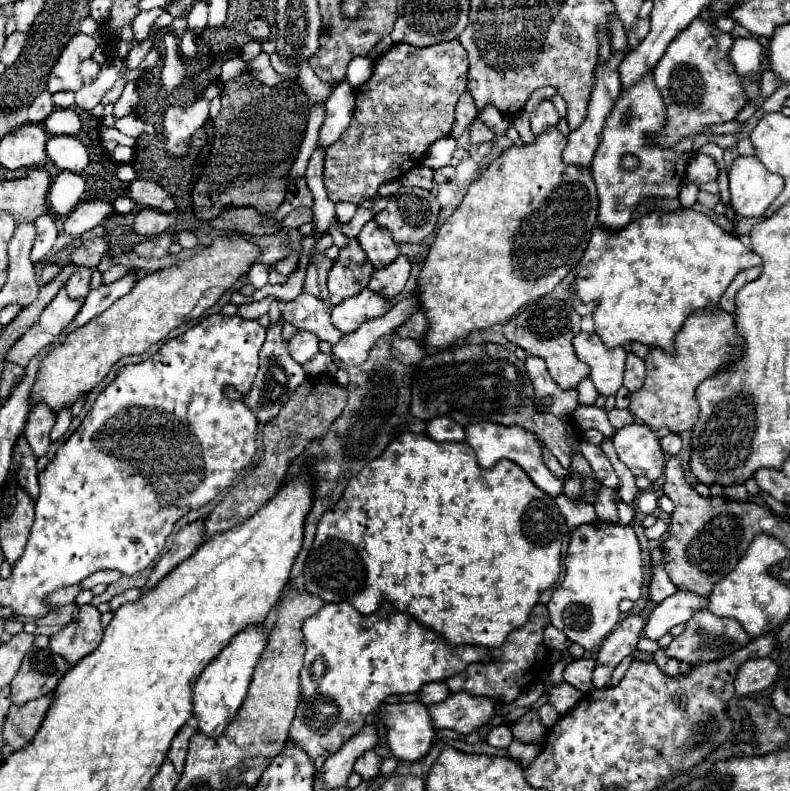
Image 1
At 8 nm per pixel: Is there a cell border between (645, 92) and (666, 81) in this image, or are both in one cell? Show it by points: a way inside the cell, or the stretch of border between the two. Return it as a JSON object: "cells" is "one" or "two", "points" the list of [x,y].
{"cells":"two","points":[[652,72],[666,107],[666,119],[663,130],[659,134],[654,134],[654,136],[648,138],[647,142],[648,144],[658,146]]}

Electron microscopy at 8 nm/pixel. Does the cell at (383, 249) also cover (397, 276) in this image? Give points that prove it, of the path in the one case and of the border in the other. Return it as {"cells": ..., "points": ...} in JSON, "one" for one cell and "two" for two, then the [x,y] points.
{"cells":"two","points":[[374,270],[384,269],[385,267],[387,267],[387,265],[393,263],[393,261],[397,259],[397,257],[399,257],[400,254]]}

